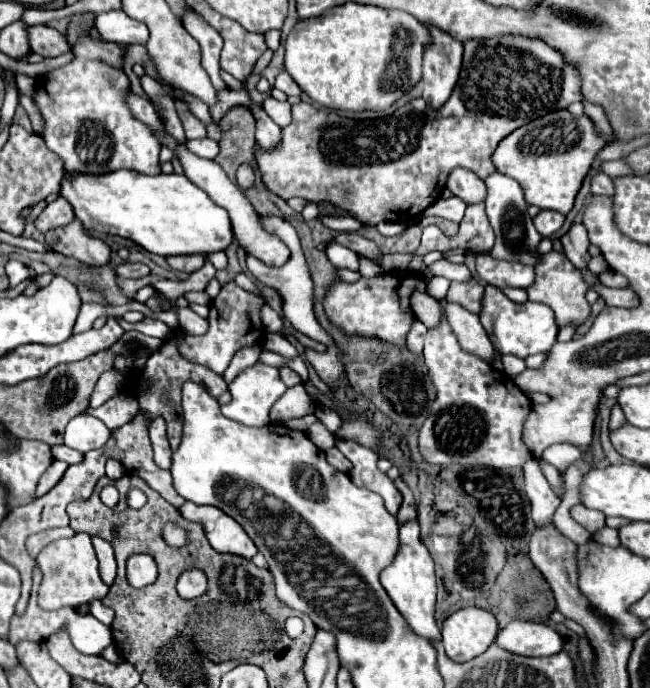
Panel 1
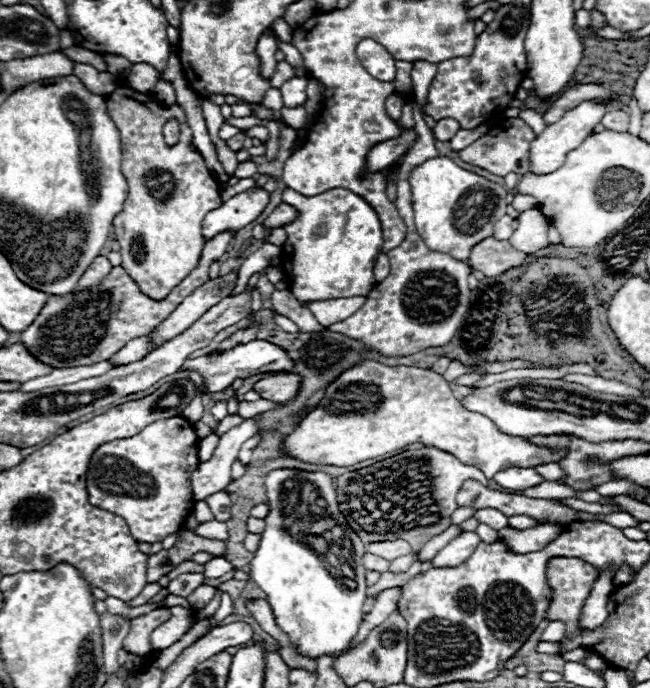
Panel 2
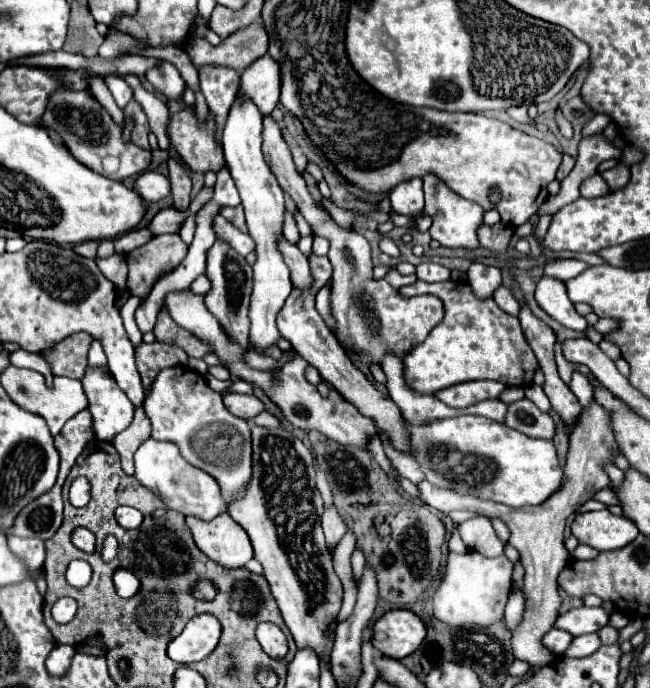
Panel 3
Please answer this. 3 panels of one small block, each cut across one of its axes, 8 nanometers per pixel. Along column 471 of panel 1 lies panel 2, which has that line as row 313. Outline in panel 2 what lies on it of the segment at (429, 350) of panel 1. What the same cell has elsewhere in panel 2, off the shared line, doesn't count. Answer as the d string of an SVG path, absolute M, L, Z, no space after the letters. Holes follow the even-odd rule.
M406 98L406 102L412 104L414 120L416 120L414 130L418 134L414 146L408 150L408 154L402 156L398 192L396 192L398 214L404 218L408 226L406 238L400 246L386 252L390 260L390 274L384 278L384 282L378 282L370 290L364 306L356 310L350 318L330 326L332 332L340 332L344 336L364 340L370 348L386 356L408 356L408 354L426 350L430 346L448 344L454 338L456 330L460 328L466 312L470 310L468 276L472 270L464 262L450 258L450 254L430 250L414 226L414 210L412 210L412 200L410 200L408 174L414 166L438 156L438 150L434 146L432 130L426 126L424 114L418 102L414 98Z

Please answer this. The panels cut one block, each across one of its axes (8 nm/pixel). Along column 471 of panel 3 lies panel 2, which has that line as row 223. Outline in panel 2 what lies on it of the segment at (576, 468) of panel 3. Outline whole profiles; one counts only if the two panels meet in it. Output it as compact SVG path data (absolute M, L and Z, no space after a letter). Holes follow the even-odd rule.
M502 216L500 220L498 220L498 224L494 224L494 238L498 238L498 240L508 240L510 236L512 236L512 218L510 216Z

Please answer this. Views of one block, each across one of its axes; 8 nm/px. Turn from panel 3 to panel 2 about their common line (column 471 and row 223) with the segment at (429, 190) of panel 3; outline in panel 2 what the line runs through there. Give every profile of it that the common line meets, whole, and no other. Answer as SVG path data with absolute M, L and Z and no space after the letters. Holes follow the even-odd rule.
M258 186L232 196L220 208L206 214L206 218L202 220L204 238L210 240L220 232L228 232L228 230L236 232L244 228L262 214L268 202L270 202L270 194Z

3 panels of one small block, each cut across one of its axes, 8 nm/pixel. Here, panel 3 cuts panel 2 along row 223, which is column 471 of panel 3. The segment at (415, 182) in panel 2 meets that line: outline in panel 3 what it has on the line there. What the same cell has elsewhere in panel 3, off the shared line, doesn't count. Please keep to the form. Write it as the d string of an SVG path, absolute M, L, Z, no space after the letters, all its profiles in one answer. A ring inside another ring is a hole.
M456 416L430 420L426 424L412 424L406 420L406 426L410 426L410 456L420 464L426 480L434 482L434 486L506 504L510 508L522 508L542 504L562 482L562 468L558 464L554 444L550 440L530 438L514 428L508 428L504 422L494 422L482 416Z

